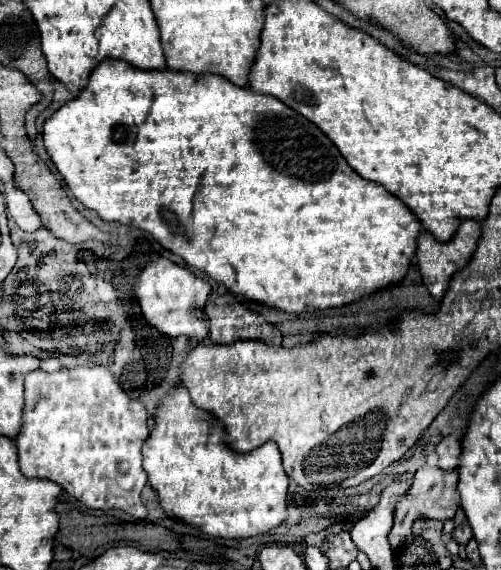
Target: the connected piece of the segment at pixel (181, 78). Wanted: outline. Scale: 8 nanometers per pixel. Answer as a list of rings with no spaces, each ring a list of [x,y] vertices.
[[[104,60],[90,74],[88,86],[80,92],[80,96],[64,104],[52,118],[46,120],[44,146],[76,200],[80,200],[86,208],[96,210],[102,220],[120,222],[150,232],[166,250],[178,254],[186,264],[206,272],[212,280],[224,284],[232,294],[288,314],[346,306],[378,290],[384,290],[390,284],[398,284],[410,268],[412,256],[416,254],[418,236],[422,232],[422,224],[410,212],[410,208],[392,196],[384,186],[358,176],[342,158],[338,148],[330,142],[330,138],[322,134],[312,122],[308,122],[280,100],[258,94],[252,88],[238,88],[216,74],[192,74],[174,70],[142,72],[124,60]]]

